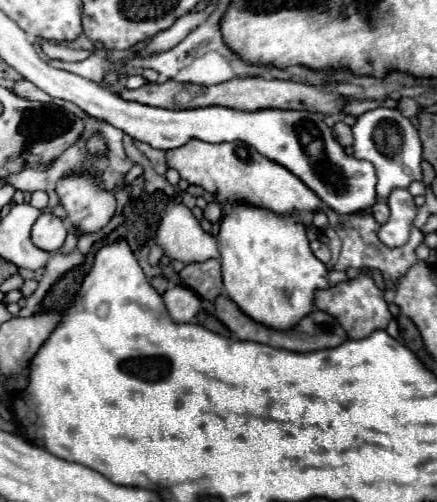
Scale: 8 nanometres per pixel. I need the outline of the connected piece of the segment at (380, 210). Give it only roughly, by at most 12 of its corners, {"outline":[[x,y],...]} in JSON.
{"outline":[[375,202],[371,214],[379,224],[389,220],[389,206]]}

